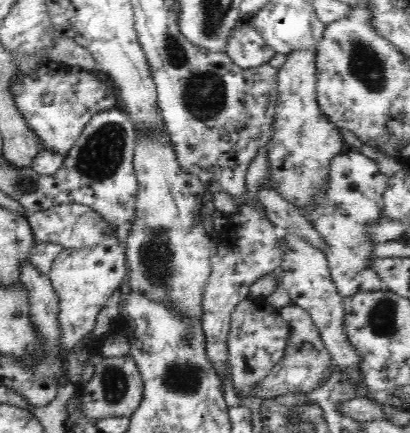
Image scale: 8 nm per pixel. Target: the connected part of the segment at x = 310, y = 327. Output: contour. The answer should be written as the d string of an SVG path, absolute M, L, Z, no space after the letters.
M292 304L284 306L278 311L284 322L288 323L290 327L290 337L281 360L274 365L270 374L263 378L262 382L258 382L258 386L254 386L254 396L259 396L262 399L274 399L278 396L288 396L288 394L312 392L322 382L326 382L330 372L332 372L330 364L333 360L330 351L325 348L322 336L310 313Z

